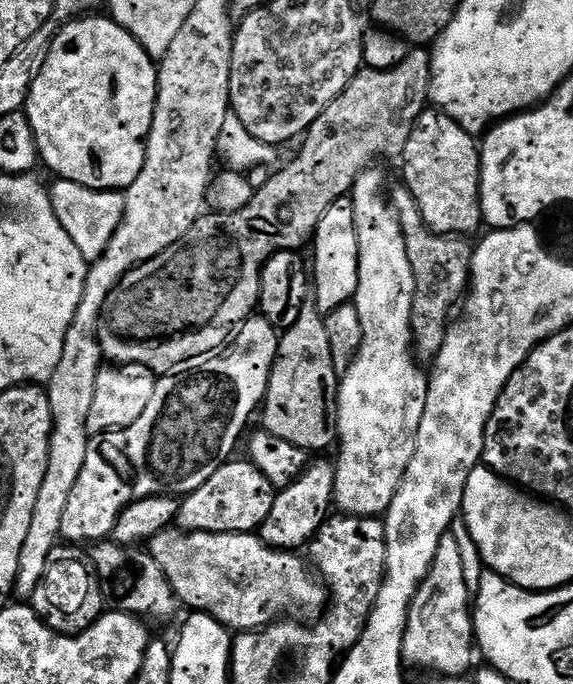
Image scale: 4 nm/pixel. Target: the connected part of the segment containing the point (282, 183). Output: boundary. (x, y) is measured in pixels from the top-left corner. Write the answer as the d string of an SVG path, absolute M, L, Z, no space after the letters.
M424 46L413 47L406 54L406 58L402 58L402 62L398 62L398 66L394 66L390 70L374 70L367 66L361 68L358 75L350 82L350 86L346 86L346 90L342 90L342 94L338 94L338 98L334 98L334 102L330 102L330 106L326 106L326 110L322 110L322 114L318 114L316 121L309 126L306 135L303 137L302 143L304 145L301 146L300 153L288 165L285 163L279 170L273 171L266 186L253 191L250 202L246 206L242 206L242 210L237 212L212 210L201 215L200 219L194 222L194 226L190 226L188 233L178 242L174 242L174 246L162 250L162 254L150 258L146 263L139 264L134 270L130 270L120 279L120 284L108 295L104 308L100 312L100 348L104 352L105 361L116 366L122 364L145 364L151 372L156 373L157 377L178 376L182 372L193 371L197 362L203 361L205 358L221 351L231 341L236 329L257 311L260 303L260 279L268 259L275 252L291 252L303 249L303 244L307 240L309 243L315 237L316 228L322 222L326 210L330 210L333 204L345 199L351 193L360 175L368 168L373 167L377 163L376 159L379 156L403 157L404 147L410 138L410 130L414 130L418 118L426 111L426 105L430 100L428 91L431 85L432 53Z

